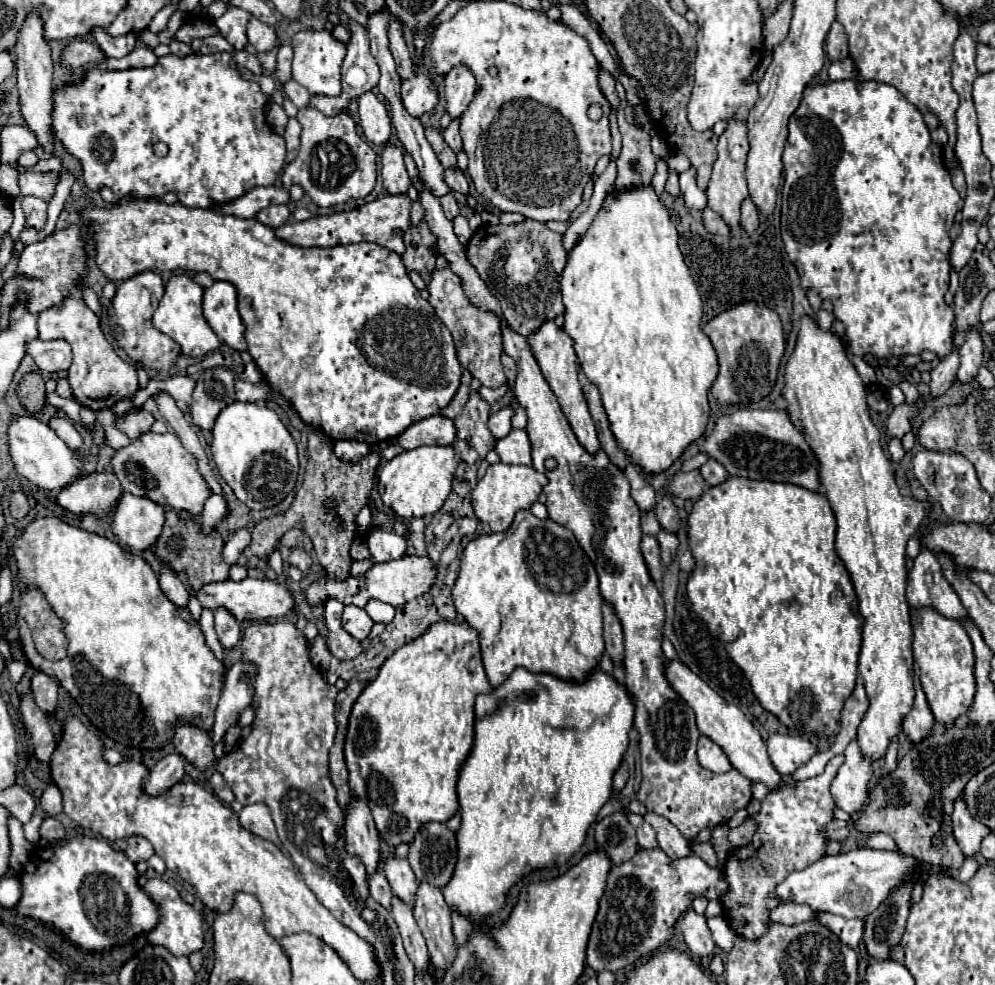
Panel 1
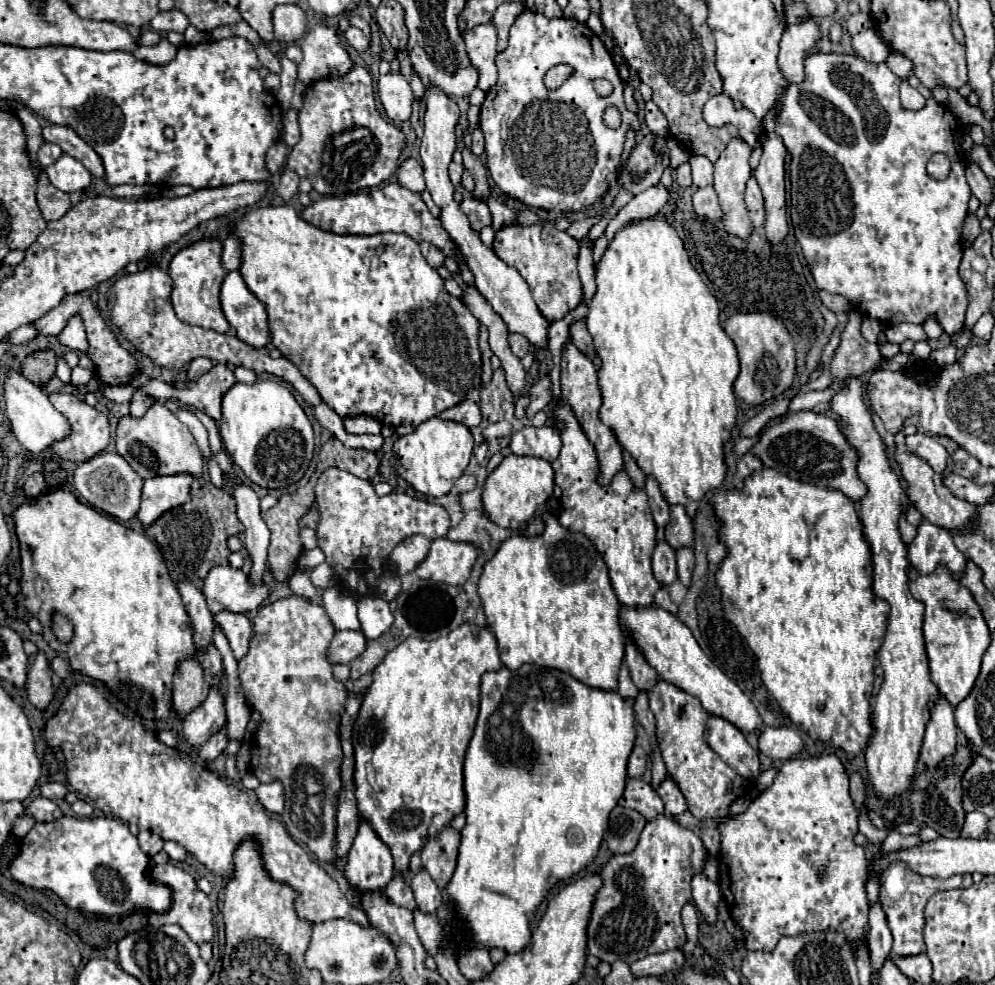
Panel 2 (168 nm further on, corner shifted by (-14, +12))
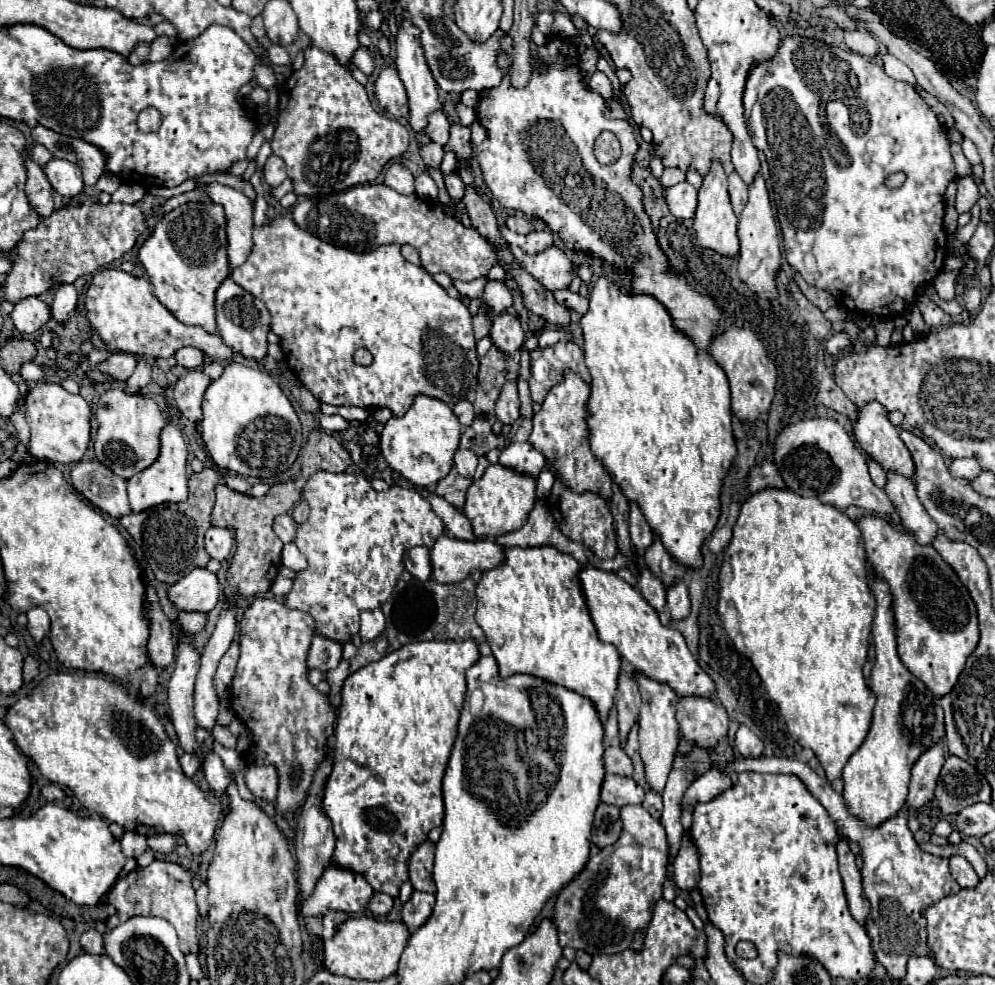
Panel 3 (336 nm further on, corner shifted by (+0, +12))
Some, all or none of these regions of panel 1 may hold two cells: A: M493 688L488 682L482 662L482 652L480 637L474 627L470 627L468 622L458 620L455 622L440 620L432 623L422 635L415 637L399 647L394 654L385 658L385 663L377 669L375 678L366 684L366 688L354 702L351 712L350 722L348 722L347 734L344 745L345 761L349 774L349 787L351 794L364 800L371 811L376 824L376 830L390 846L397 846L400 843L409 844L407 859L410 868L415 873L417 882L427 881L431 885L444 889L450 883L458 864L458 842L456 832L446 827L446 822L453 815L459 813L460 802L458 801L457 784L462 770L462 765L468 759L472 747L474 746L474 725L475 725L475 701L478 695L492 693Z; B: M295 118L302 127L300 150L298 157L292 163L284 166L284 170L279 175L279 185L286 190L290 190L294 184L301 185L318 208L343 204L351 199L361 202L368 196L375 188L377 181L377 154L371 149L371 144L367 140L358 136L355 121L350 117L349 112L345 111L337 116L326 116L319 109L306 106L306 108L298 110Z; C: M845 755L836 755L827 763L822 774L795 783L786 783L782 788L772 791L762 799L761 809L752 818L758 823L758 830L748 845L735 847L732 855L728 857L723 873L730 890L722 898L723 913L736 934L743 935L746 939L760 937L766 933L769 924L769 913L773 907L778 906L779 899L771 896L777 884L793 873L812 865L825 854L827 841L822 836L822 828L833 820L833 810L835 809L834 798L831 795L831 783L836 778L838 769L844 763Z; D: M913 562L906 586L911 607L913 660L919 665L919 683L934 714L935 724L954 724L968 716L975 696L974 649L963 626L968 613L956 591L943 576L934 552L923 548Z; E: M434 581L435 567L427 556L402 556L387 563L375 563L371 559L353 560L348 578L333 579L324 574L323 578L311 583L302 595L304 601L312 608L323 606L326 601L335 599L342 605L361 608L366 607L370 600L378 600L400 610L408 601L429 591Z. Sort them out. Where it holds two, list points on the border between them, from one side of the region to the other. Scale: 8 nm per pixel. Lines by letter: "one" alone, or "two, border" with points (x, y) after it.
A: two, border (445, 823), (440, 821), (426, 822), (413, 835), (410, 843)
B: one
C: one
D: two, border (911, 609), (933, 608), (942, 615), (953, 618), (962, 624)
E: two, border (373, 562), (359, 577), (350, 576)

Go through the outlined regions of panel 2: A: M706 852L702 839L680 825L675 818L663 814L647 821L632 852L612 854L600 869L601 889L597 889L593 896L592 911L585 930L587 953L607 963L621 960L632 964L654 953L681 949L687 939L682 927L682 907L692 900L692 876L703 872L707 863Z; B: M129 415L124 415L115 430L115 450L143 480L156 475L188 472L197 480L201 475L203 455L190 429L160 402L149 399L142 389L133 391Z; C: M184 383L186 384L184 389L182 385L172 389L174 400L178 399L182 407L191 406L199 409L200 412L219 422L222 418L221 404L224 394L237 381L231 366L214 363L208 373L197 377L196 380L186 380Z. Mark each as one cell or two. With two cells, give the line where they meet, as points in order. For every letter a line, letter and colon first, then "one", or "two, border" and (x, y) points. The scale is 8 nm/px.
A: one
B: two, border (151, 402), (144, 410), (142, 416), (130, 414)
C: one

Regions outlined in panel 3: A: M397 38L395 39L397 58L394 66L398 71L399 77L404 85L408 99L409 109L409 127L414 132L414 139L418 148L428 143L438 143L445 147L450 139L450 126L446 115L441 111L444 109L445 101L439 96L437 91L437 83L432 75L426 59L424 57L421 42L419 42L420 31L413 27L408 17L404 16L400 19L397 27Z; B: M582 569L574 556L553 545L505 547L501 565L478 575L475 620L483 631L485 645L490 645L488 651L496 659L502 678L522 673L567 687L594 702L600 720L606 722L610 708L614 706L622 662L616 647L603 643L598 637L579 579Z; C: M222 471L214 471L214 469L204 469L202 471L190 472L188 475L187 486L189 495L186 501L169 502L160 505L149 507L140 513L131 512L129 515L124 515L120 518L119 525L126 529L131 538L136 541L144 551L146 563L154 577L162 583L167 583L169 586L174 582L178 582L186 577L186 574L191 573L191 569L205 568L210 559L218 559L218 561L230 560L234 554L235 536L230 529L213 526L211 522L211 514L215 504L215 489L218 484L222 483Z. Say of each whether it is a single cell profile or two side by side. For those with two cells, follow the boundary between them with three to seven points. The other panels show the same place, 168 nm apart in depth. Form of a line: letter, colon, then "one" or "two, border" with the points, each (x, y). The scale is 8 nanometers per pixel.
A: two, border (440, 111), (435, 110), (427, 117), (424, 131), (432, 141)
B: one
C: two, border (213, 526), (204, 534), (204, 548), (210, 558)

